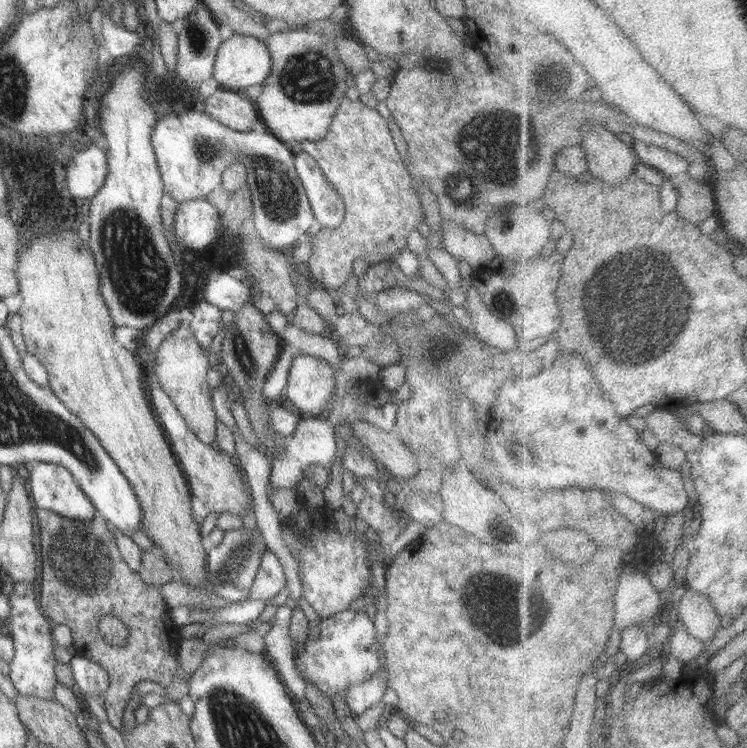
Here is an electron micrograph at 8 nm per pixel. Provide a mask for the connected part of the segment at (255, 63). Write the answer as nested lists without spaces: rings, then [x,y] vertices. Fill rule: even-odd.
[[[235,34],[223,41],[216,52],[213,77],[224,90],[243,92],[248,86],[261,85],[270,74],[272,59],[267,43],[253,36]]]

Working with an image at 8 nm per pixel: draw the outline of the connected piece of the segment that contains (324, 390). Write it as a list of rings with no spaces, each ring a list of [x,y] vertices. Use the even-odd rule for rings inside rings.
[[[296,353],[286,384],[286,394],[302,417],[318,417],[329,407],[332,394],[336,391],[335,384],[335,371],[330,362]]]

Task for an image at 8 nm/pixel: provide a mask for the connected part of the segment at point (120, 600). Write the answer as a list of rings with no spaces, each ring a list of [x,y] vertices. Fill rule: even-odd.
[[[35,509],[38,530],[40,530],[40,552],[42,552],[42,602],[37,604],[53,625],[68,626],[73,635],[73,645],[76,654],[85,656],[96,662],[108,672],[110,687],[106,689],[105,706],[108,720],[119,731],[124,722],[124,712],[134,688],[144,682],[152,680],[164,688],[174,680],[177,672],[178,649],[181,643],[179,626],[168,616],[168,607],[158,588],[143,582],[141,576],[123,559],[116,544],[114,532],[108,528],[106,520],[98,514],[90,522],[72,520],[50,510]],[[112,614],[124,621],[126,627],[133,633],[133,638],[124,646],[109,645],[102,636],[98,621],[104,615]]]

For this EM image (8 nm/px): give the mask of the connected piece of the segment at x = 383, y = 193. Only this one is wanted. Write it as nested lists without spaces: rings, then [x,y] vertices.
[[[344,96],[328,126],[326,136],[316,142],[303,141],[302,150],[318,162],[322,173],[328,176],[328,180],[336,188],[336,193],[340,193],[344,198],[344,220],[340,222],[340,226],[323,228],[317,225],[306,237],[312,242],[312,255],[302,266],[312,281],[318,282],[328,291],[336,294],[336,290],[344,286],[352,276],[351,270],[358,258],[364,258],[369,266],[394,262],[396,255],[400,254],[400,249],[408,246],[408,235],[423,222],[423,209],[416,188],[412,184],[412,178],[390,135],[387,120],[376,109],[364,105],[360,98],[351,100]]]

